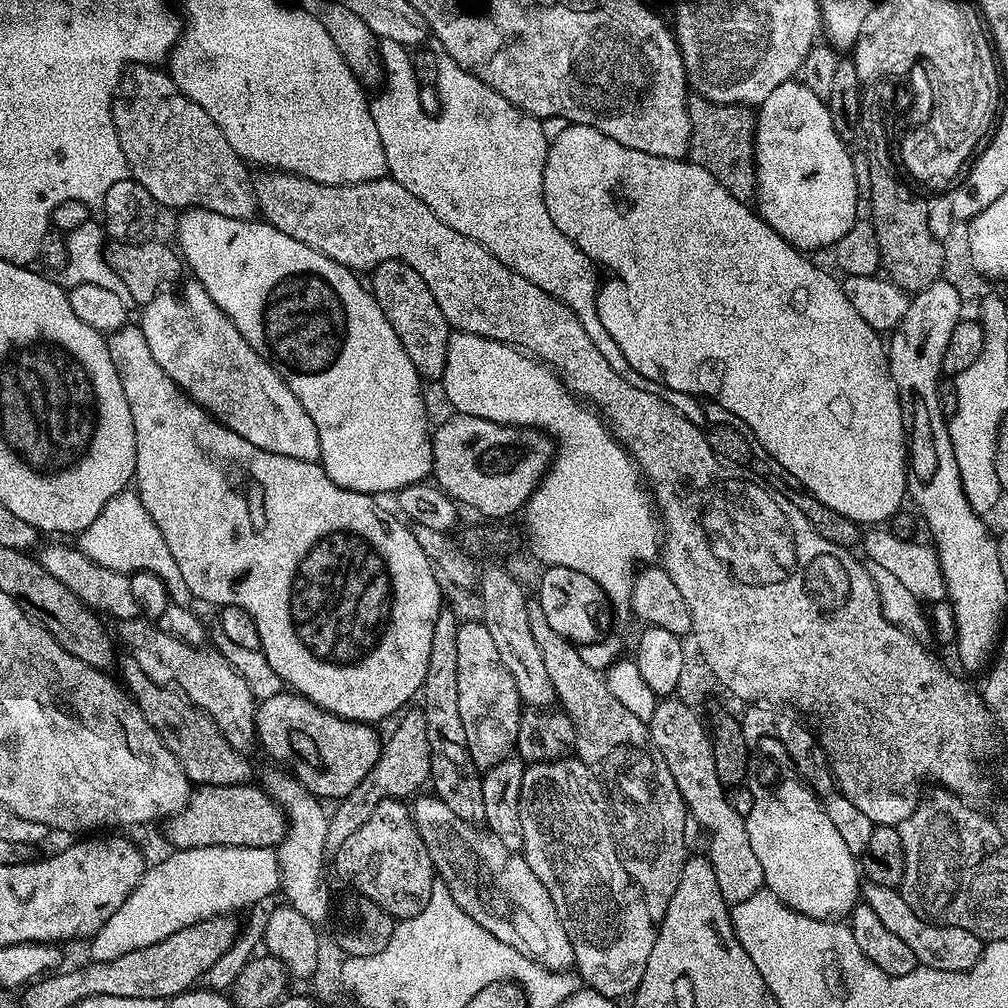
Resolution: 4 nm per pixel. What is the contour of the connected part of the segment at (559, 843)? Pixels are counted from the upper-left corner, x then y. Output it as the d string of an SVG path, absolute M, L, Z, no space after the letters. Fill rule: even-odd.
M579 758L551 760L541 764L529 764L522 774L520 791L520 817L524 861L538 874L538 882L546 886L554 906L564 923L566 934L574 946L574 968L581 981L598 994L613 998L631 997L646 974L646 958L654 950L657 925L646 911L646 902L640 888L622 866L616 852L616 842L604 833L606 808L596 801L598 781L592 771Z

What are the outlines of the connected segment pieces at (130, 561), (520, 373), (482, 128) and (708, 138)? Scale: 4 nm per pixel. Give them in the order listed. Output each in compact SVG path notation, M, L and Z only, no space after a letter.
M125 490L114 494L106 506L102 506L102 514L86 526L86 530L78 533L78 547L86 558L90 558L98 566L106 566L106 570L133 574L132 572L153 572L164 583L168 596L177 608L187 608L194 597L190 586L182 578L174 557L170 554L170 546L166 546L166 538L162 538L162 530L154 526L154 518L150 518L146 506L142 506L142 498L135 490Z
M453 331L448 337L448 353L446 354L446 366L442 377L442 385L444 384L444 396L450 403L456 404L455 411L462 416L477 416L478 418L486 418L490 422L498 422L499 424L509 424L515 428L538 428L542 432L547 432L552 437L555 444L555 452L552 458L552 467L548 469L548 473L540 479L540 485L534 490L534 494L528 499L527 504L522 509L522 517L524 516L524 524L528 527L528 544L532 547L532 552L541 560L541 565L551 566L554 568L569 568L570 570L578 570L578 574L586 574L586 578L594 578L594 582L600 584L601 590L608 595L609 601L613 605L624 606L632 603L632 584L636 580L636 574L641 566L648 566L653 563L652 560L661 555L662 552L662 524L658 519L657 509L654 507L654 501L650 495L649 489L646 487L645 481L642 479L642 473L636 466L635 460L623 444L612 434L612 429L607 423L591 407L585 406L577 397L573 396L568 388L559 378L557 373L553 372L547 364L541 364L534 356L528 355L527 352L515 348L513 344L503 344L497 340L490 338L482 338L478 334L470 334L469 332Z
M380 40L378 47L382 87L376 97L371 97L370 107L386 154L387 175L406 186L414 198L422 198L446 226L478 242L490 250L498 262L561 300L576 315L582 330L590 334L590 342L598 346L602 358L606 358L622 378L639 384L650 394L658 394L658 398L670 402L670 406L690 422L703 425L705 414L709 425L721 423L724 414L717 403L703 404L695 396L682 390L670 390L638 374L638 370L632 368L629 354L624 353L619 342L608 333L596 305L594 262L554 226L548 201L544 199L544 167L548 161L550 136L544 133L540 125L543 123L514 107L477 76L465 74L456 66L443 69L438 81L440 117L431 120L420 105L422 85L414 74L409 49L389 40Z
M692 94L688 97L692 123L690 159L693 164L710 170L734 198L748 202L756 194L756 117L746 104L719 104Z

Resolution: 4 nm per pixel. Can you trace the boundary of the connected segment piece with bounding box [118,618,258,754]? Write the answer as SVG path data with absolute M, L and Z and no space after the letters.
M145 618L121 620L119 643L125 644L127 655L142 666L142 674L158 686L175 689L189 704L196 705L220 727L220 733L238 751L251 753L257 743L255 716L258 699L242 676L220 652L208 646L187 644L169 634L159 623L151 624Z

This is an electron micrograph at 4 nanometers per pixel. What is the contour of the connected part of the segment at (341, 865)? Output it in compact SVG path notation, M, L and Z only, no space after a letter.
M403 799L378 802L378 806L374 806L374 814L366 818L366 823L360 829L354 830L354 834L350 834L346 842L342 842L342 846L334 853L334 860L341 878L350 887L357 888L363 899L382 906L382 910L400 920L418 914L426 906L426 902L430 902L430 890L434 883L432 859L426 850L426 842L422 842L416 823L412 820L409 805Z

